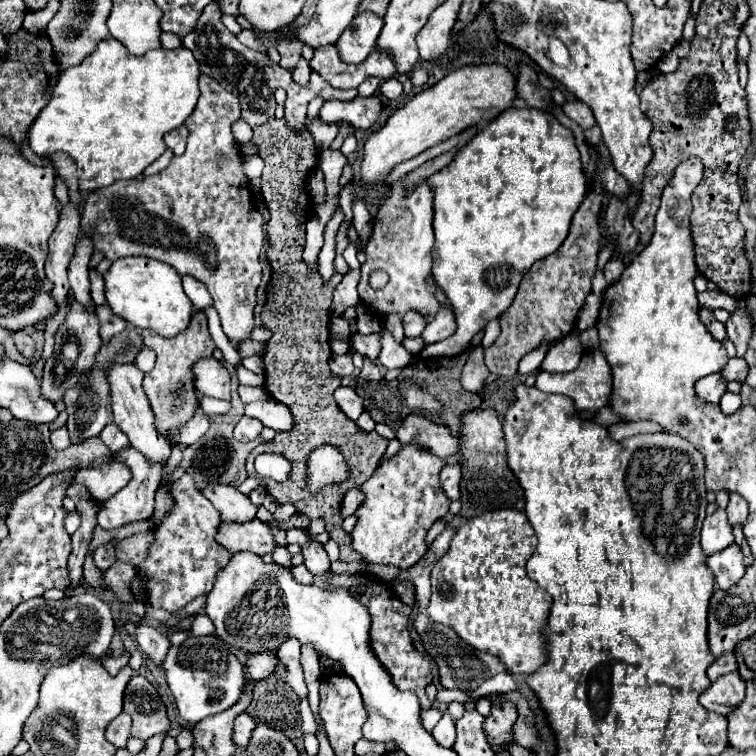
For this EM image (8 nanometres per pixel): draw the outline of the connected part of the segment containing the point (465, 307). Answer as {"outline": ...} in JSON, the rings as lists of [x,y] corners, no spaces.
{"outline":[[[510,107],[484,125],[460,151],[452,163],[426,179],[434,191],[434,247],[432,275],[446,293],[456,315],[458,329],[452,337],[426,345],[422,359],[454,357],[470,347],[472,337],[486,327],[490,319],[500,317],[512,305],[520,279],[540,259],[552,255],[566,239],[570,221],[586,195],[586,177],[574,135],[568,127],[542,109]]]}

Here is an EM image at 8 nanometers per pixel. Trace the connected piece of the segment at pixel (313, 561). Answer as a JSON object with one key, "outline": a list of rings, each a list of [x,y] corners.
{"outline":[[[306,543],[302,545],[302,555],[304,555],[304,565],[310,569],[312,575],[324,575],[330,571],[330,559],[320,543]]]}

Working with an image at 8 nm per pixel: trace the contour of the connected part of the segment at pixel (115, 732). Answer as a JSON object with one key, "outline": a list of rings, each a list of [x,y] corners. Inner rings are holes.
{"outline":[[[120,713],[106,729],[106,739],[118,747],[118,749],[124,749],[126,747],[126,741],[130,737],[130,727],[132,727],[132,721],[126,713]]]}

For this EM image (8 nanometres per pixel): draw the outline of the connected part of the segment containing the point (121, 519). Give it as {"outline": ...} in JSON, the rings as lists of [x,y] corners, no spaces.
{"outline":[[[128,447],[124,451],[120,451],[116,457],[120,461],[124,461],[132,469],[134,477],[132,477],[132,481],[122,491],[118,491],[114,497],[110,497],[108,501],[104,501],[104,507],[98,513],[98,525],[102,529],[106,529],[106,531],[118,529],[118,527],[134,523],[134,521],[146,521],[146,519],[150,519],[152,513],[154,513],[154,495],[156,495],[156,489],[160,487],[160,479],[162,479],[160,477],[162,469],[156,467],[156,465],[152,465],[152,463],[148,463],[144,459],[144,455],[140,455],[134,447]]]}

